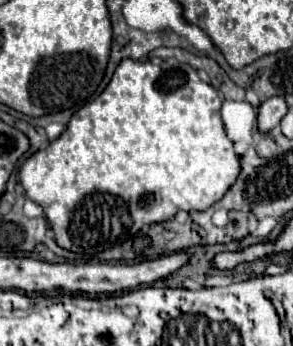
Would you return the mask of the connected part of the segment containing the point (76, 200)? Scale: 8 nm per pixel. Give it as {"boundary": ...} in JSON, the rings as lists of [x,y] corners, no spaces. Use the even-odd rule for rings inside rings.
{"boundary":[[[129,58],[121,60],[121,64],[117,66],[111,82],[107,84],[107,88],[89,104],[85,104],[83,108],[79,108],[71,120],[65,126],[65,132],[55,138],[53,142],[49,142],[45,148],[41,148],[39,152],[35,152],[33,156],[29,156],[21,168],[19,168],[19,184],[25,190],[25,196],[29,200],[35,200],[41,208],[43,214],[55,234],[55,242],[57,246],[69,250],[69,252],[77,252],[77,254],[87,254],[87,256],[95,256],[103,250],[109,250],[113,246],[123,244],[125,240],[133,238],[143,224],[155,224],[155,222],[163,222],[173,218],[179,210],[205,210],[209,208],[213,202],[221,200],[223,194],[229,190],[229,186],[235,182],[235,178],[239,176],[239,156],[233,152],[233,142],[225,136],[223,130],[223,122],[221,122],[221,98],[217,96],[215,88],[211,88],[209,84],[205,84],[199,76],[197,70],[191,68],[189,64],[179,64],[175,60],[163,60],[153,64],[153,60],[147,62],[133,62]]]}

